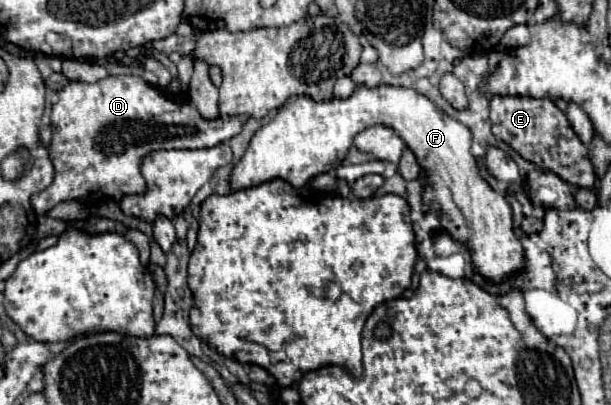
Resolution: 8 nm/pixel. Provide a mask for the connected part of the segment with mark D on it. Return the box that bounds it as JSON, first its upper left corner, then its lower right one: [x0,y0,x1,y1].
[31,75,243,215]

